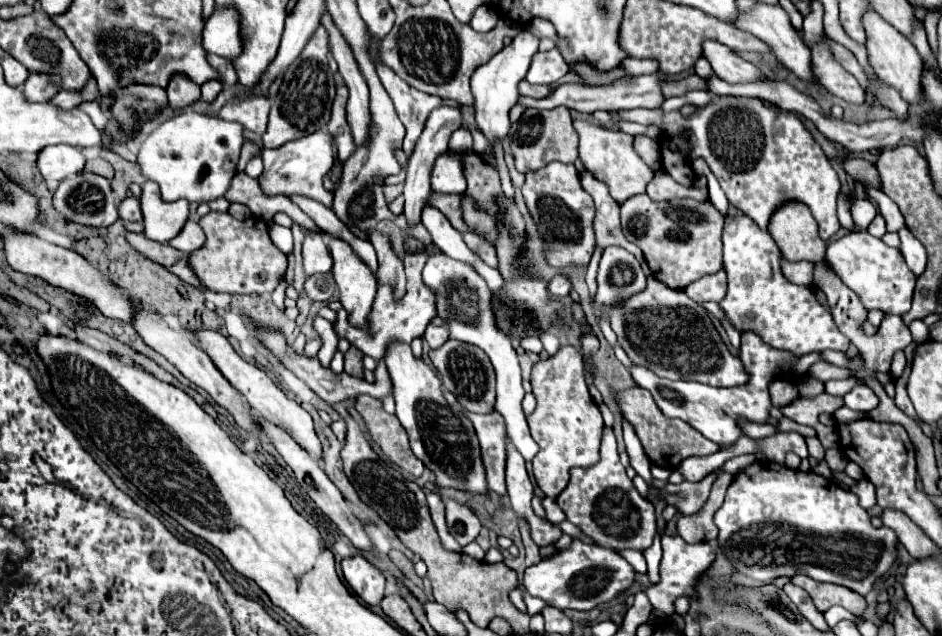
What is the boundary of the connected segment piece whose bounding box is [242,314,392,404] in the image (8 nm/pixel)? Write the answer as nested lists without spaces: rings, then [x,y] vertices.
[[[242,314],[242,320],[244,320],[244,326],[248,328],[250,336],[254,336],[256,340],[260,340],[262,346],[266,346],[266,348],[268,348],[268,350],[290,370],[290,372],[294,372],[300,380],[304,380],[304,382],[306,382],[322,400],[326,400],[328,404],[336,404],[336,402],[346,400],[346,396],[358,396],[358,394],[370,394],[370,396],[382,400],[386,394],[392,392],[392,388],[390,388],[390,376],[388,376],[388,372],[386,372],[384,360],[380,360],[380,364],[378,364],[378,368],[376,368],[376,382],[374,382],[374,384],[368,384],[366,380],[352,378],[352,376],[348,376],[346,372],[334,374],[330,368],[324,368],[316,356],[314,356],[314,358],[308,358],[308,356],[304,356],[304,354],[294,352],[294,348],[290,348],[290,346],[286,344],[286,336],[284,336],[280,330],[266,328],[266,326],[254,322],[252,318],[244,316],[244,314]]]

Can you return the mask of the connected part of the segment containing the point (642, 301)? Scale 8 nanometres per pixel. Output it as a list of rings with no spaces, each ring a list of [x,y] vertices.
[[[648,276],[644,292],[610,308],[610,326],[628,358],[668,380],[694,380],[710,386],[738,386],[748,382],[742,362],[732,356],[708,318],[708,312],[684,292],[672,290]]]

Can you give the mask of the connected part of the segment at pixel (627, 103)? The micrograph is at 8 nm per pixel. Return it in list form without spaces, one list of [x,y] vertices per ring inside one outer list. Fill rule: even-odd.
[[[646,74],[638,78],[626,78],[616,82],[614,86],[584,86],[584,84],[562,84],[550,96],[542,100],[520,96],[520,104],[536,110],[552,110],[556,106],[566,106],[578,112],[596,112],[596,110],[634,110],[634,108],[660,108],[664,102],[664,94],[660,84],[666,78],[660,74]]]

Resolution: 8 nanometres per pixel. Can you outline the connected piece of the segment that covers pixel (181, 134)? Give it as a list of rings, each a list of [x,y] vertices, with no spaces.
[[[184,110],[162,122],[140,146],[138,166],[148,180],[158,182],[162,198],[174,202],[186,198],[190,202],[210,202],[230,186],[242,148],[242,124],[226,122],[218,116]]]

